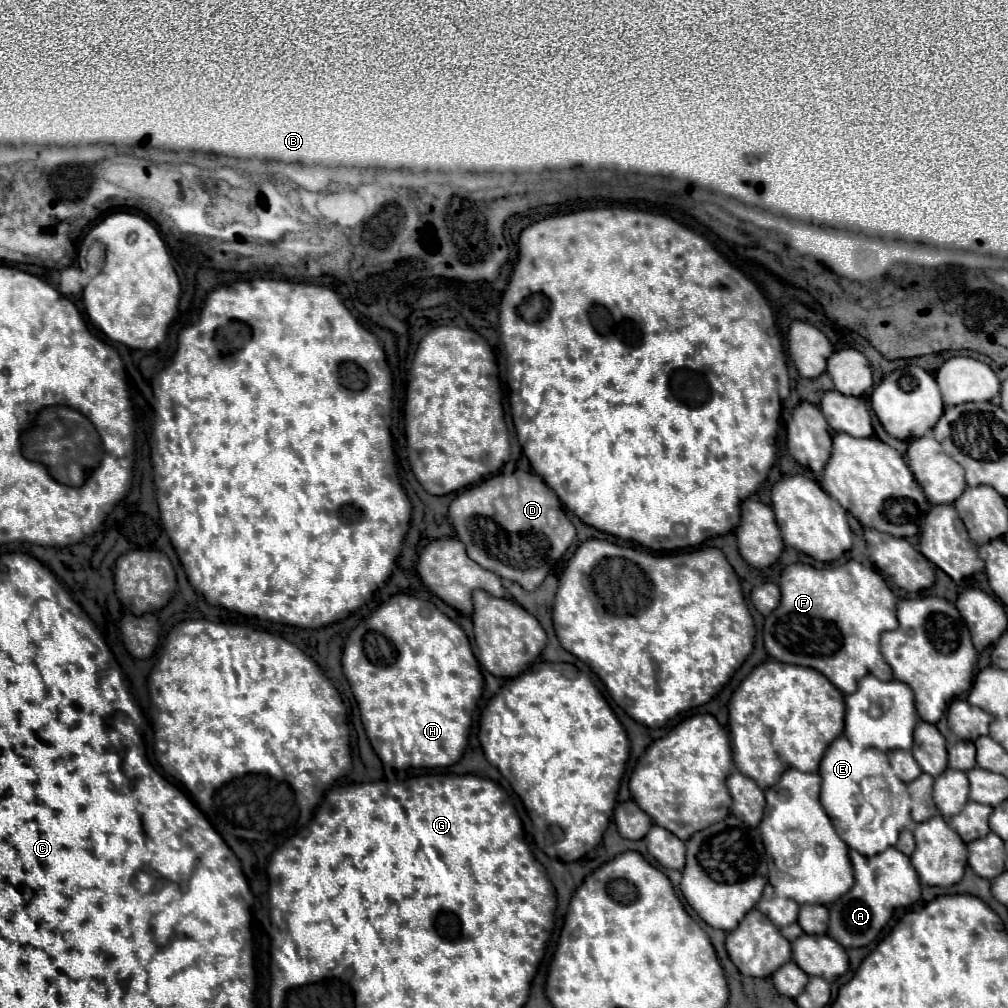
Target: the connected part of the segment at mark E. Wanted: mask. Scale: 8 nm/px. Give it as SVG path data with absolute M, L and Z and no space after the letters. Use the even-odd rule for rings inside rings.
M838 736L824 752L818 774L822 776L822 806L834 820L842 840L846 840L852 850L862 852L862 856L876 856L878 852L884 852L896 844L896 838L902 830L910 830L914 826L912 818L908 818L908 804L904 802L904 814L894 820L894 830L886 828L884 820L876 820L876 808L862 792L862 780L868 776L886 776L886 780L896 780L884 752L878 752L876 748L854 748L844 736Z

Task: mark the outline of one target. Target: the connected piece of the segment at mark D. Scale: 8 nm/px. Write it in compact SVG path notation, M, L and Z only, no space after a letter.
M516 469L510 474L500 472L489 476L478 486L457 493L450 502L448 514L458 540L466 546L466 552L474 562L478 562L482 568L494 572L504 580L518 582L528 592L536 590L542 584L554 562L562 558L562 554L576 538L576 528L566 518L560 500L533 471Z

